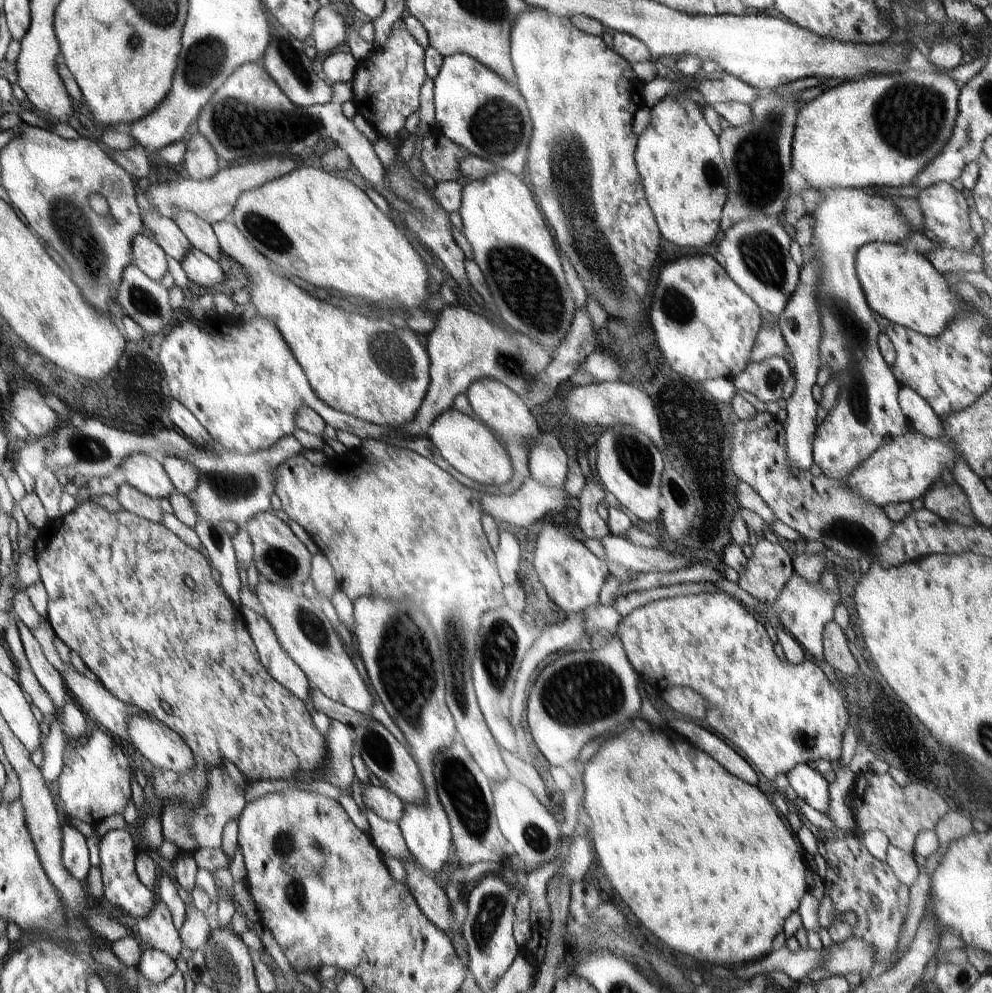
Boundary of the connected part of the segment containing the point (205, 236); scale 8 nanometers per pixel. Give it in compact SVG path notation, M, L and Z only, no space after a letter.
M182 210L182 212L174 212L174 216L171 218L180 230L184 232L188 242L194 247L200 250L208 256L218 262L222 258L222 252L220 252L220 245L216 234L212 230L211 223L206 222L203 218L200 218L197 214L190 212L190 210Z

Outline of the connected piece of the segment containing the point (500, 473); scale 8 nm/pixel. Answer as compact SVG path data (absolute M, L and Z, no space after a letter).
M450 408L434 419L426 437L434 443L442 458L452 468L456 468L460 474L472 480L472 485L478 482L486 486L501 487L512 480L514 469L510 455L496 432L484 422L473 420L468 415Z

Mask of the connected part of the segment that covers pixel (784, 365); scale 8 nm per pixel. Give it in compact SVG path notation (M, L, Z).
M784 357L751 361L746 370L731 380L737 390L744 390L758 400L777 403L783 396L783 388L793 374L792 365Z

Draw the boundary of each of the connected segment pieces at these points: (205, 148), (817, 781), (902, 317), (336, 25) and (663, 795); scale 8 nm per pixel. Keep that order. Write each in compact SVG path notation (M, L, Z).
M200 134L189 136L188 140L186 160L183 163L186 172L194 181L209 180L219 172L219 157Z
M797 764L785 776L800 800L804 800L808 806L812 806L818 812L828 812L830 808L829 783L813 765Z
M874 242L862 246L858 250L856 263L857 276L870 309L893 324L909 328L910 331L917 331L929 338L937 338L944 333L948 324L953 322L963 311L965 314L971 314L969 305L972 303L964 301L961 296L954 294L947 279L925 256L905 244Z
M332 4L321 7L314 18L311 36L314 40L314 48L322 56L342 49L346 45L347 20L332 8Z
M624 726L606 740L602 748L586 762L583 768L584 808L592 820L589 837L595 850L594 855L601 860L612 888L618 892L634 916L640 920L642 927L650 930L654 936L658 936L672 950L682 952L690 958L696 958L698 962L708 962L708 964L718 964L718 966L722 966L720 962L746 964L746 962L753 963L763 959L773 951L772 940L783 932L785 921L793 916L792 912L798 912L801 898L809 890L806 882L806 872L809 866L804 854L799 851L792 832L788 830L772 803L768 801L767 795L760 791L757 785L748 784L730 774L709 754L684 742L680 736L674 738L674 734L670 736L670 732L664 732L664 730L652 730L652 732L648 730L626 732L626 730L628 728Z

